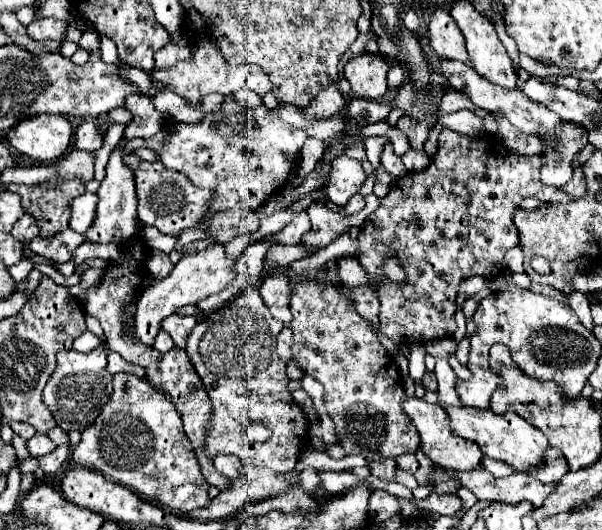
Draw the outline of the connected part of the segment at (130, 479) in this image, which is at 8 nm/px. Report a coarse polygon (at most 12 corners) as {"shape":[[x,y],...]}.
{"shape":[[115,374],[71,462],[183,514],[209,502],[175,404]]}

